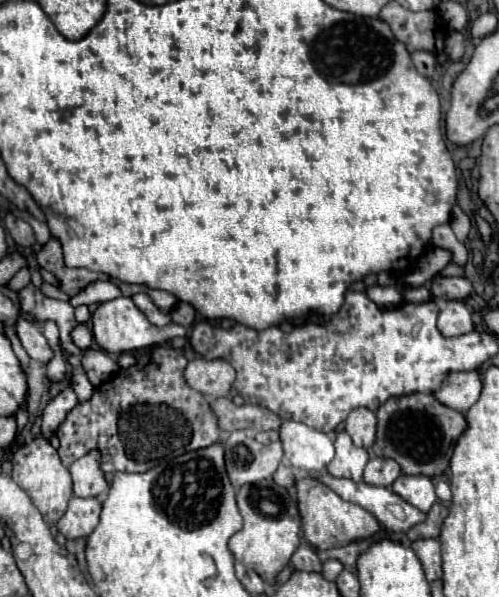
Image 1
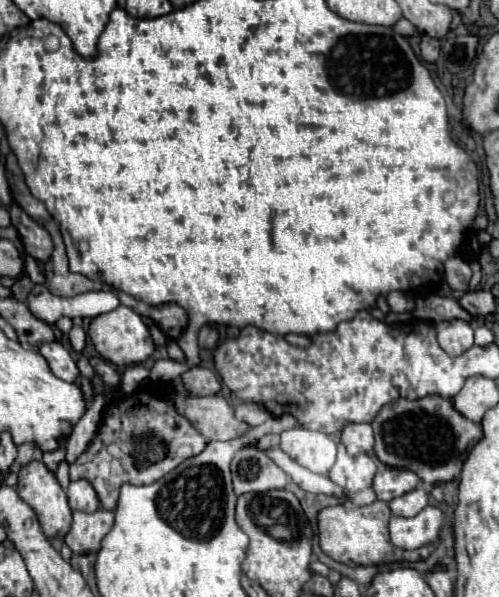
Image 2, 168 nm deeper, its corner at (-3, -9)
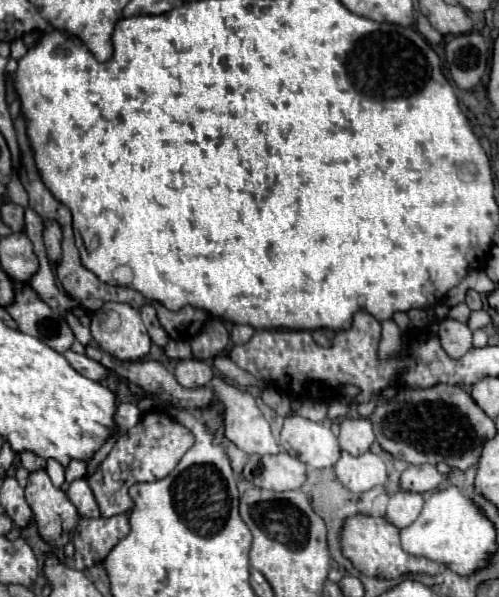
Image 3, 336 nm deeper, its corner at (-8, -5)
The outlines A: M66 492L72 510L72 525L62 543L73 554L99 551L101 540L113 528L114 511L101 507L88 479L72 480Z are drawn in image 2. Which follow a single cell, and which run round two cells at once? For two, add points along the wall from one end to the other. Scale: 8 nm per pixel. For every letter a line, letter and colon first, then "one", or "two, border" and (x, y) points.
A: two, border (101, 507), (93, 511), (72, 510)

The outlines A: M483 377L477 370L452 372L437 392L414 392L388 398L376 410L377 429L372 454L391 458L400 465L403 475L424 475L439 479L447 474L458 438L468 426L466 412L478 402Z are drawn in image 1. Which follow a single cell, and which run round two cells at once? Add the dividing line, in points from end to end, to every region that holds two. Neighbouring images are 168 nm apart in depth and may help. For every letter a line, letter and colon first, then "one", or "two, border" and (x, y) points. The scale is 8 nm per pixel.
A: two, border (433, 393), (439, 401), (453, 409), (457, 409), (464, 415)

